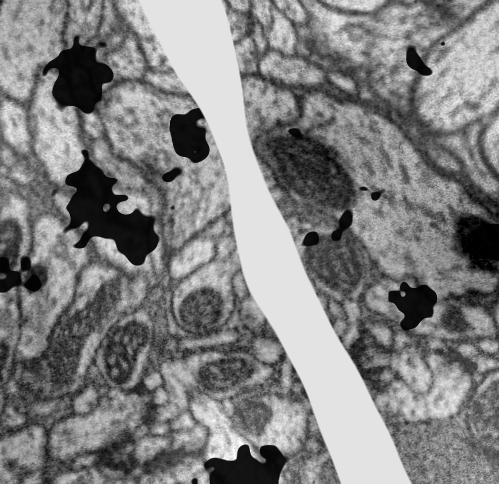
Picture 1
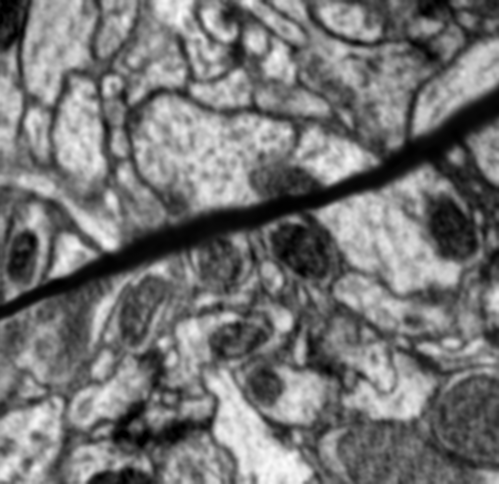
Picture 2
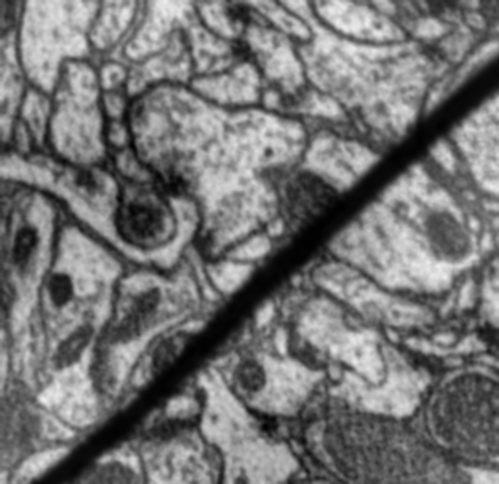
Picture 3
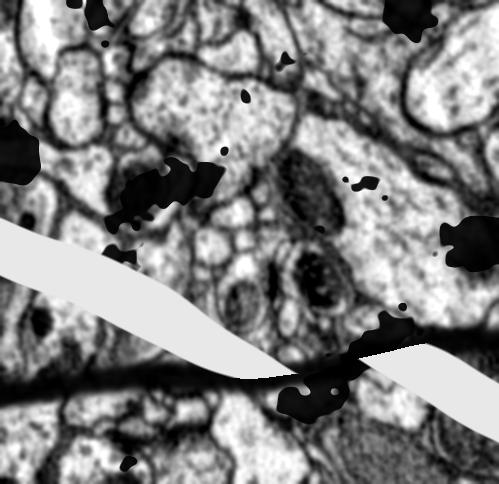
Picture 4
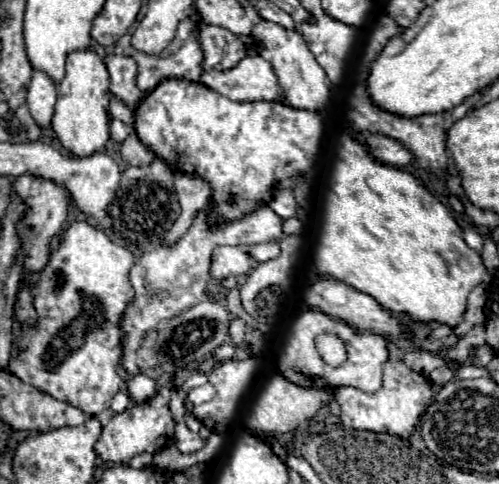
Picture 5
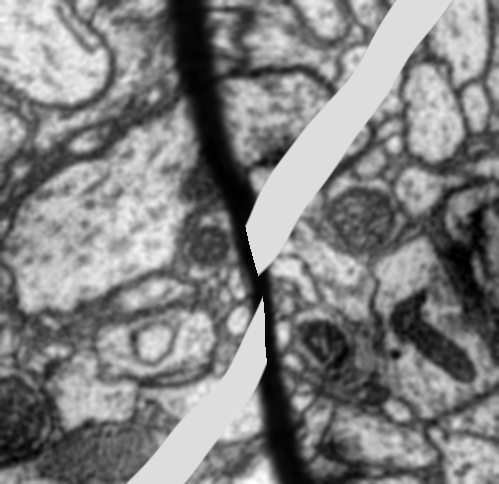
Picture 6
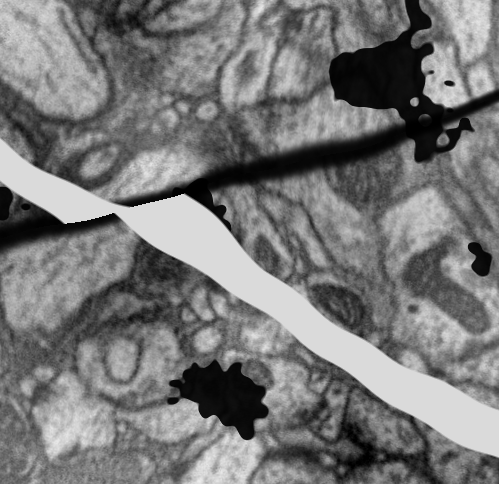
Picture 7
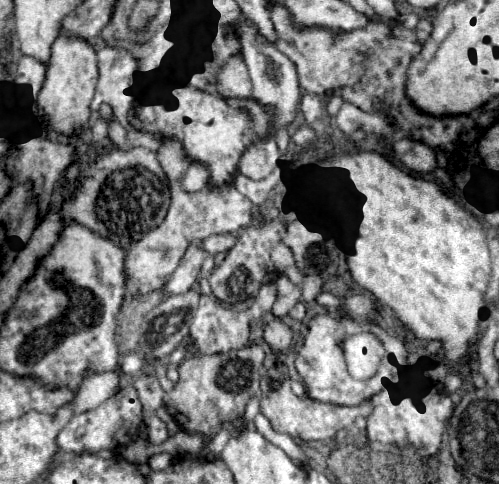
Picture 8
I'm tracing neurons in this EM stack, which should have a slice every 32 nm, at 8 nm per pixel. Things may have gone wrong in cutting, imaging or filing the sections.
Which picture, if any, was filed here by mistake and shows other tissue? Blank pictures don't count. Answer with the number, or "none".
none

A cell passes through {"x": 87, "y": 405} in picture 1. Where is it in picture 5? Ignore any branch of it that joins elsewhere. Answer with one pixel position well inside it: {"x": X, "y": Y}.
{"x": 141, "y": 387}

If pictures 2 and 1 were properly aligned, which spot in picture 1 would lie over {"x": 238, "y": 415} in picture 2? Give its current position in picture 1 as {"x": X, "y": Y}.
{"x": 228, "y": 443}

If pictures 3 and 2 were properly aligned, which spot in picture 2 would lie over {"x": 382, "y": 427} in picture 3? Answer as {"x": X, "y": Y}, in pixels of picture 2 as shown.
{"x": 392, "y": 433}

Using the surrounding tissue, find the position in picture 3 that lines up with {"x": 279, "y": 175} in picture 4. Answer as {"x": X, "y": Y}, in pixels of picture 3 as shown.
{"x": 294, "y": 202}

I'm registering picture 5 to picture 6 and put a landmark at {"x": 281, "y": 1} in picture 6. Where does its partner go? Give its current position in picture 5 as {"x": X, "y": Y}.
{"x": 186, "y": 13}

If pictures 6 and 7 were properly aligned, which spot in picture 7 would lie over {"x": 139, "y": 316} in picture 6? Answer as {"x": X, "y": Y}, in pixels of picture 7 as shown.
{"x": 108, "y": 330}

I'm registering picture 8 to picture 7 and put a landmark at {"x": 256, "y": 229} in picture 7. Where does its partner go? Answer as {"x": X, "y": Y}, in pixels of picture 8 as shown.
{"x": 245, "y": 261}

